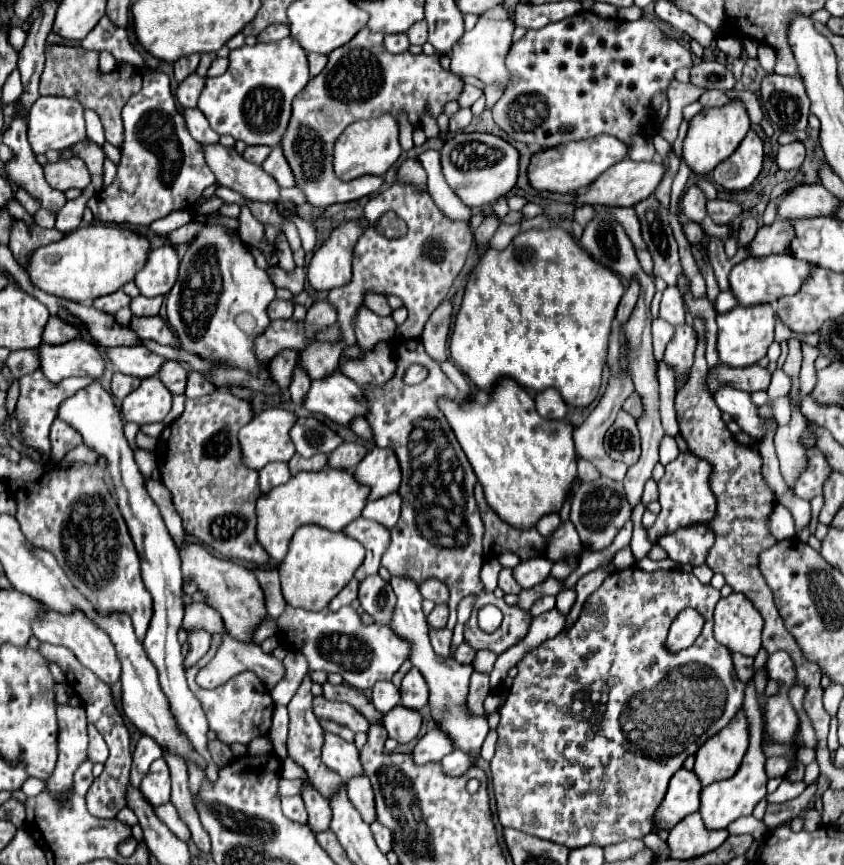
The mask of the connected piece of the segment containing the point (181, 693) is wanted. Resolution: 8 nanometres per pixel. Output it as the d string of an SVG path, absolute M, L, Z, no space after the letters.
M93 381L87 389L79 389L79 393L75 393L67 401L63 401L63 405L59 405L57 417L63 419L65 423L69 423L73 429L77 429L81 433L85 445L93 447L97 453L107 457L107 471L109 471L111 481L117 491L117 503L119 503L121 515L129 527L129 533L133 537L133 543L137 547L145 587L153 597L153 619L151 619L147 637L143 641L143 647L147 651L147 657L159 671L159 685L171 703L171 711L175 713L175 719L177 719L181 731L189 737L195 751L201 757L205 757L205 761L207 761L205 771L201 771L193 765L189 769L189 789L191 789L191 793L197 793L197 789L205 777L211 781L217 779L217 765L211 761L211 755L207 751L207 731L209 731L207 719L205 719L205 713L203 713L197 697L187 687L181 645L177 641L177 633L181 629L181 619L183 619L183 607L185 607L181 601L183 581L181 581L179 551L161 519L161 513L159 513L155 501L149 497L149 493L145 489L143 475L141 475L141 471L133 459L133 451L127 445L127 439L123 435L123 421L121 421L121 415L115 407L115 403L113 403L113 397L109 397L109 393L97 381Z

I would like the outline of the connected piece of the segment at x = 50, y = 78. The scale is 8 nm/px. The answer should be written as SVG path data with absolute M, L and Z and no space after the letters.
M49 45L45 51L45 69L41 75L41 95L63 95L79 101L85 109L93 109L103 123L105 139L119 147L123 143L123 121L121 109L133 93L141 89L141 73L129 63L117 63L111 73L101 73L97 63L97 51L87 51L83 47Z

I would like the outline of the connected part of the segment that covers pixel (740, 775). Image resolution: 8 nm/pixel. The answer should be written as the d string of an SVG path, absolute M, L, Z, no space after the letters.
M753 678L745 685L745 697L743 701L743 709L749 717L749 733L751 733L751 741L749 741L749 749L747 749L747 755L739 767L739 771L731 777L731 779L725 779L725 781L715 781L707 787L703 787L701 791L701 817L703 817L703 823L707 829L725 829L731 821L743 817L743 815L751 815L755 805L767 795L767 773L765 773L765 753L761 749L761 729L763 729L763 719L761 719L761 711L759 711L759 705L757 705L757 699L755 699L755 687Z

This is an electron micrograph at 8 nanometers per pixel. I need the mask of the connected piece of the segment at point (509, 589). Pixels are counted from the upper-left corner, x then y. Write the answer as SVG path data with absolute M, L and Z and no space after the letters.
M503 569L499 573L499 589L503 589L505 593L519 593L521 591L519 583L511 575L511 569Z

